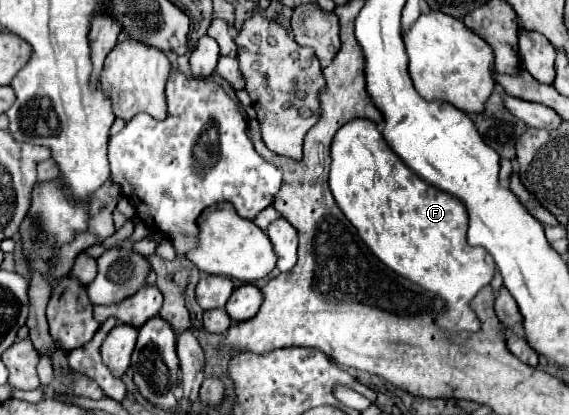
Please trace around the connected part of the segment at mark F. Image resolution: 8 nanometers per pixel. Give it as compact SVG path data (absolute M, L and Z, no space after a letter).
M353 119L337 131L331 159L331 193L367 247L395 273L443 297L447 309L437 317L439 327L449 331L479 331L479 319L469 301L481 287L491 283L495 261L485 249L467 243L465 205L415 175L391 151L369 119Z

